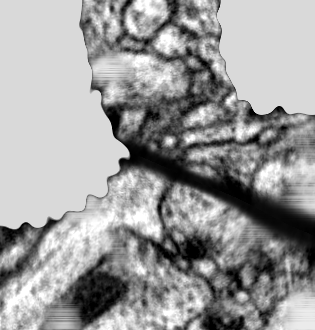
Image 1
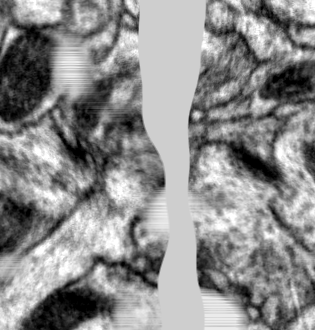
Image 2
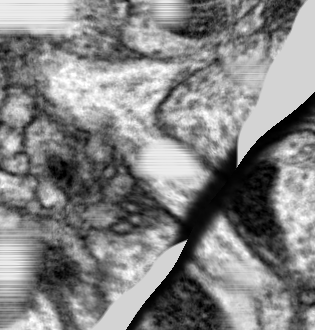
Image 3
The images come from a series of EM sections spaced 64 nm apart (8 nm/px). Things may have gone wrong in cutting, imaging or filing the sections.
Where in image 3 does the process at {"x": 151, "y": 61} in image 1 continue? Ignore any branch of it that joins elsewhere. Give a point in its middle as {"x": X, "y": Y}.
{"x": 53, "y": 198}

